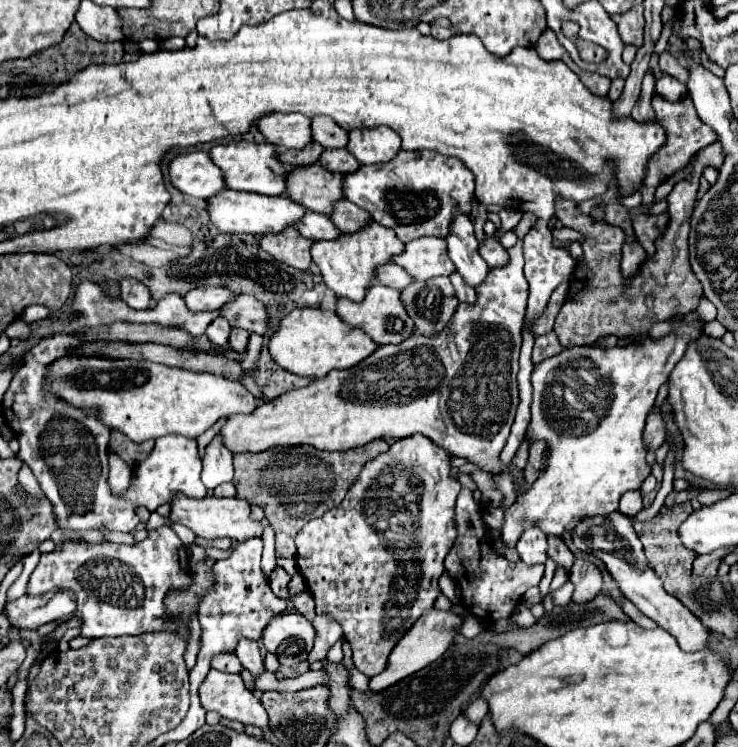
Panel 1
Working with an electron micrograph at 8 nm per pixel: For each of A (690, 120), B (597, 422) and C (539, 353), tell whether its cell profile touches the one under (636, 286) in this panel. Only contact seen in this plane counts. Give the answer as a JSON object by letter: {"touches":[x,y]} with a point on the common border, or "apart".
{"A":{"touches":[706,146]},"B":{"touches":[577,345]},"C":{"touches":[559,341]}}

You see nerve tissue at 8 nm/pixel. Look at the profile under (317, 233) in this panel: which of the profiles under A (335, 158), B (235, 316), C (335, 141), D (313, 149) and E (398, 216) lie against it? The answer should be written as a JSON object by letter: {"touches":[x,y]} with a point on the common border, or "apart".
{"A":"apart","B":"apart","C":"apart","D":"apart","E":"apart"}

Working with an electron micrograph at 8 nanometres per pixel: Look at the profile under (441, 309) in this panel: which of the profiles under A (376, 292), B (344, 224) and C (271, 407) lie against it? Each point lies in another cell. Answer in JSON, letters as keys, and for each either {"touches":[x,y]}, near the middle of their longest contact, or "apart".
{"A":{"touches":[407,311]},"B":"apart","C":{"touches":[443,329]}}

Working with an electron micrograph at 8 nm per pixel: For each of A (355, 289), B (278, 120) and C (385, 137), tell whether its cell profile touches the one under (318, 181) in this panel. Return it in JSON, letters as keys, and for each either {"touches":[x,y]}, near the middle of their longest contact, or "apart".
{"A":"apart","B":"apart","C":"apart"}

